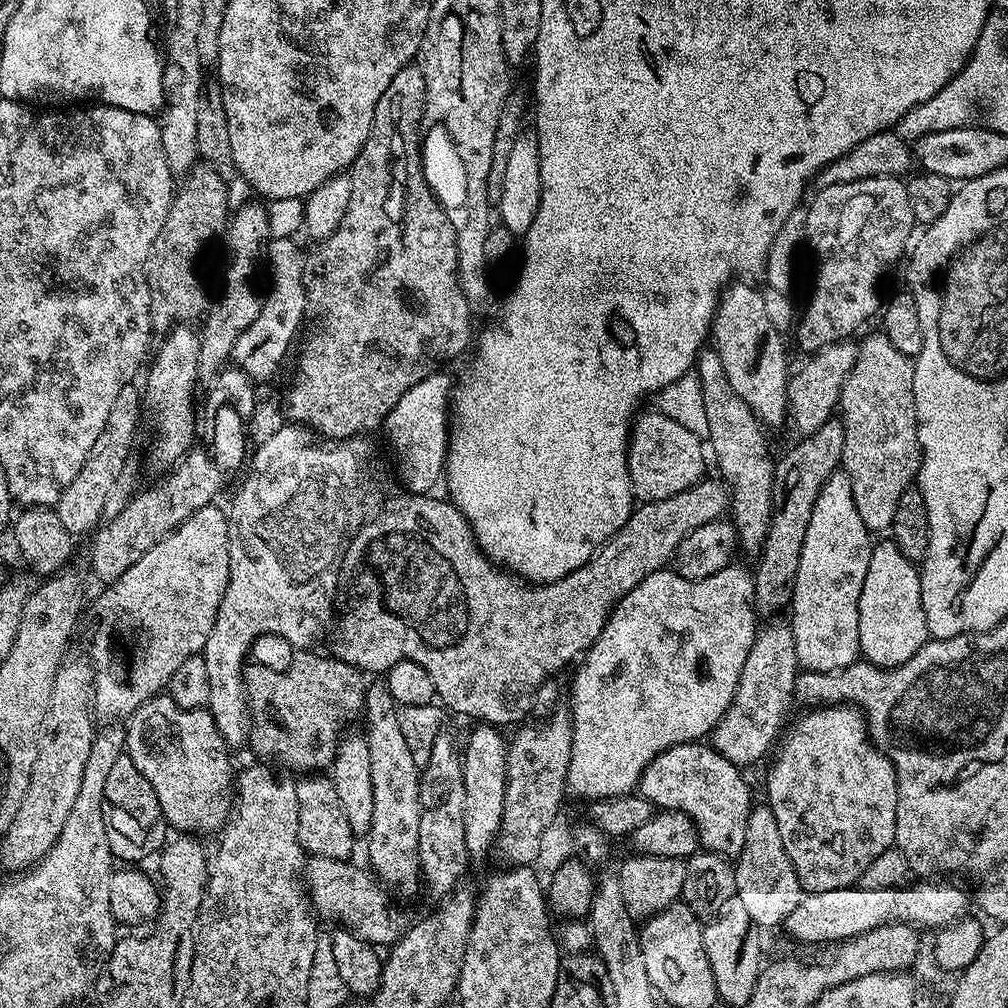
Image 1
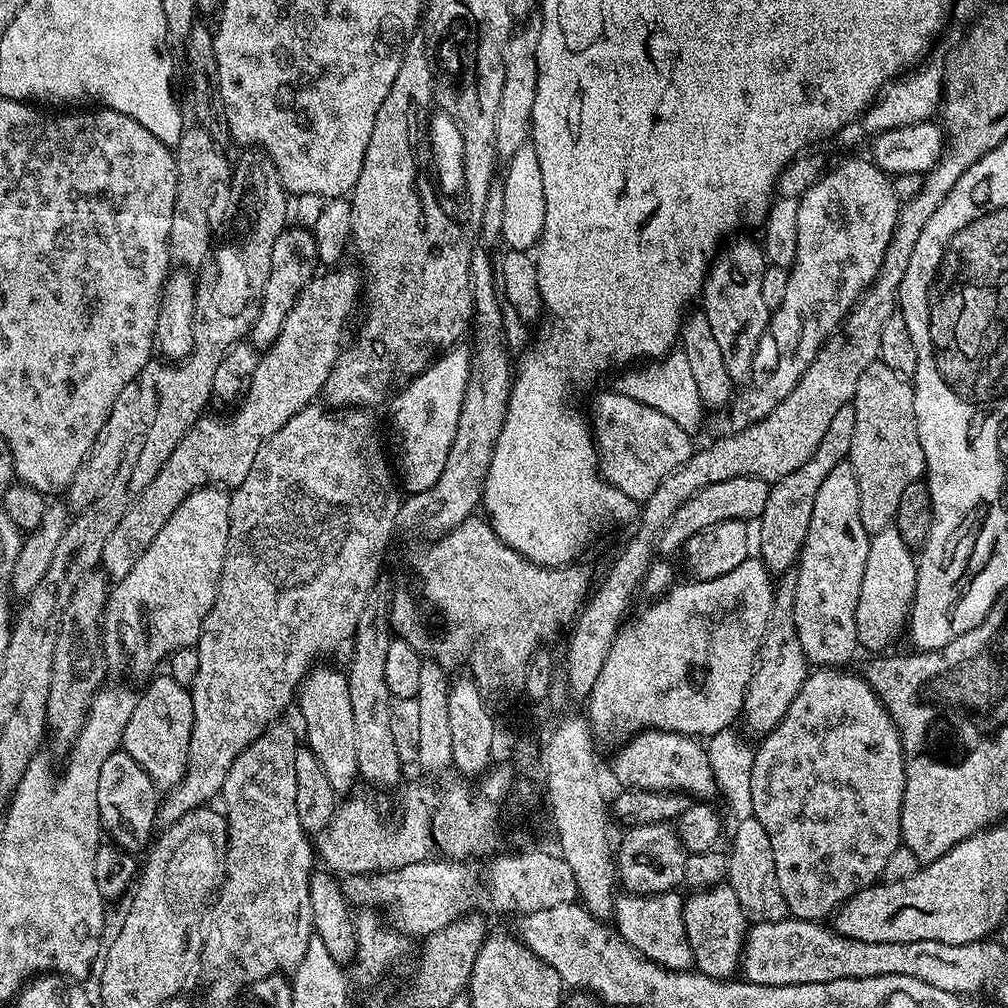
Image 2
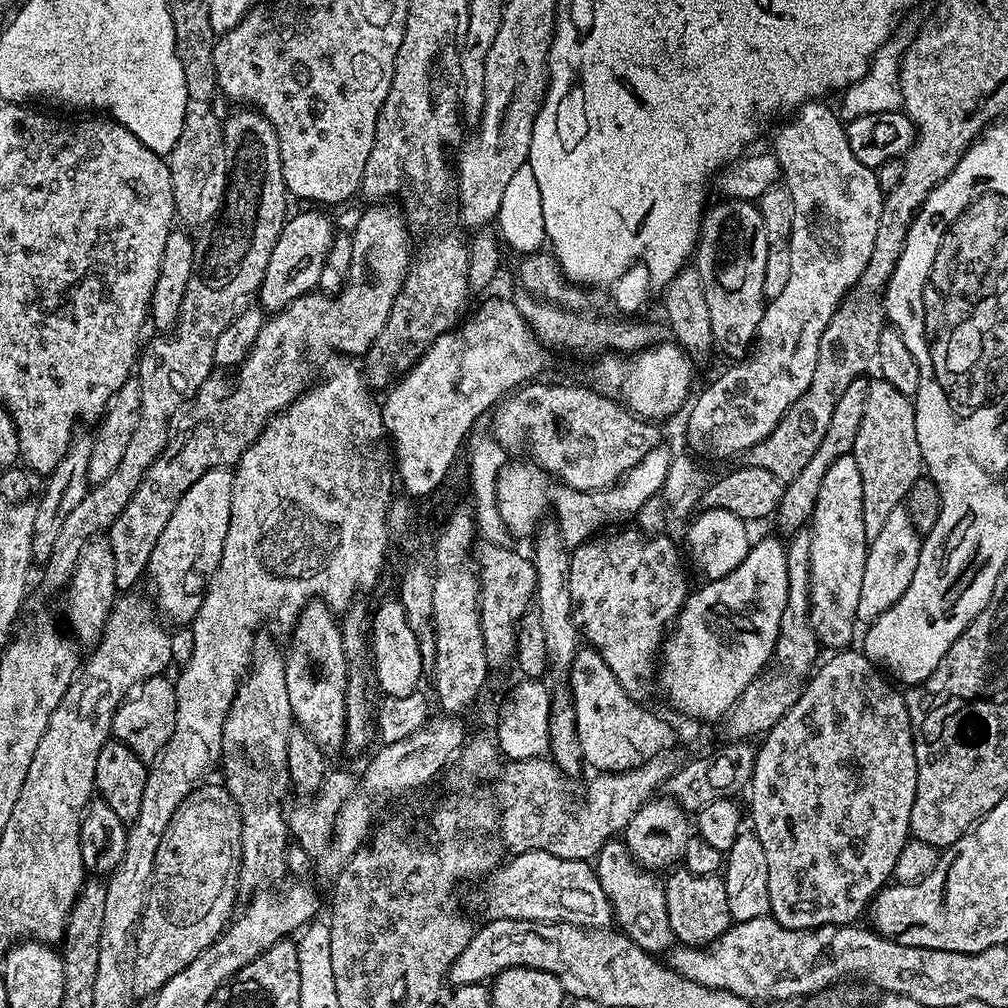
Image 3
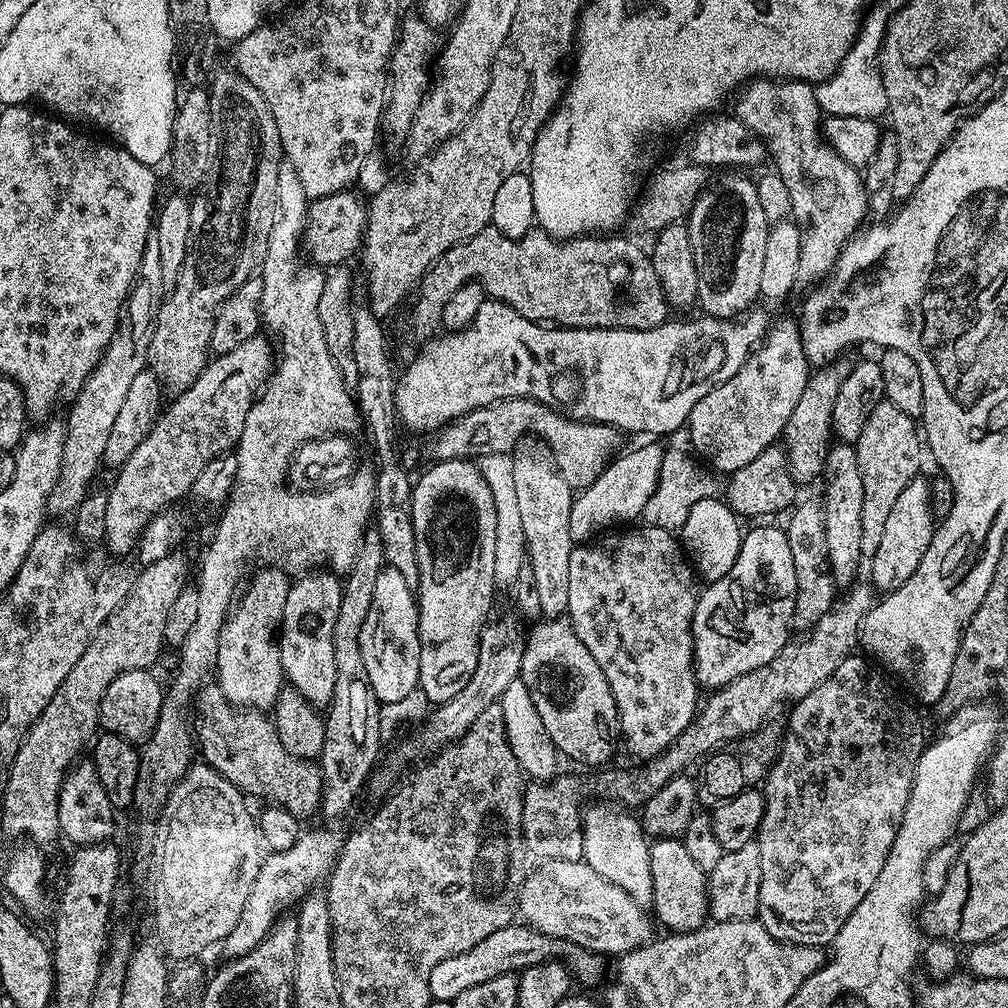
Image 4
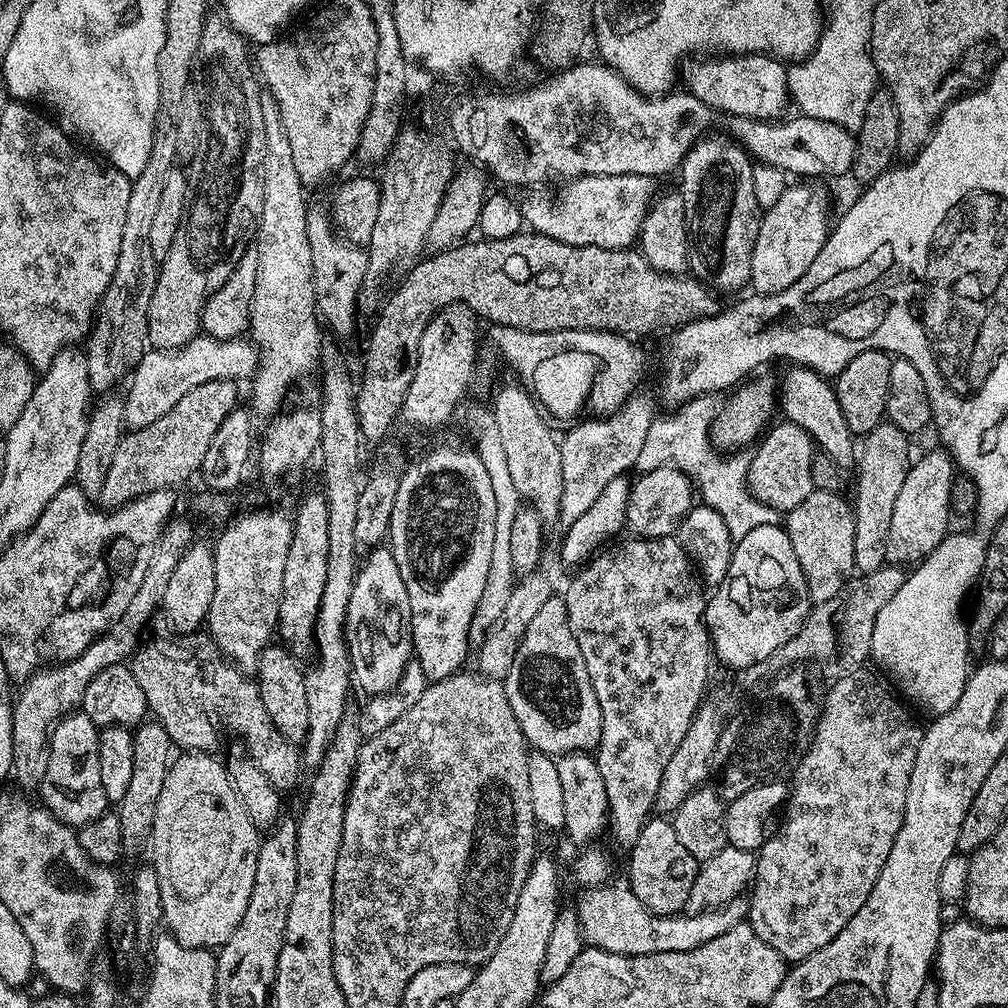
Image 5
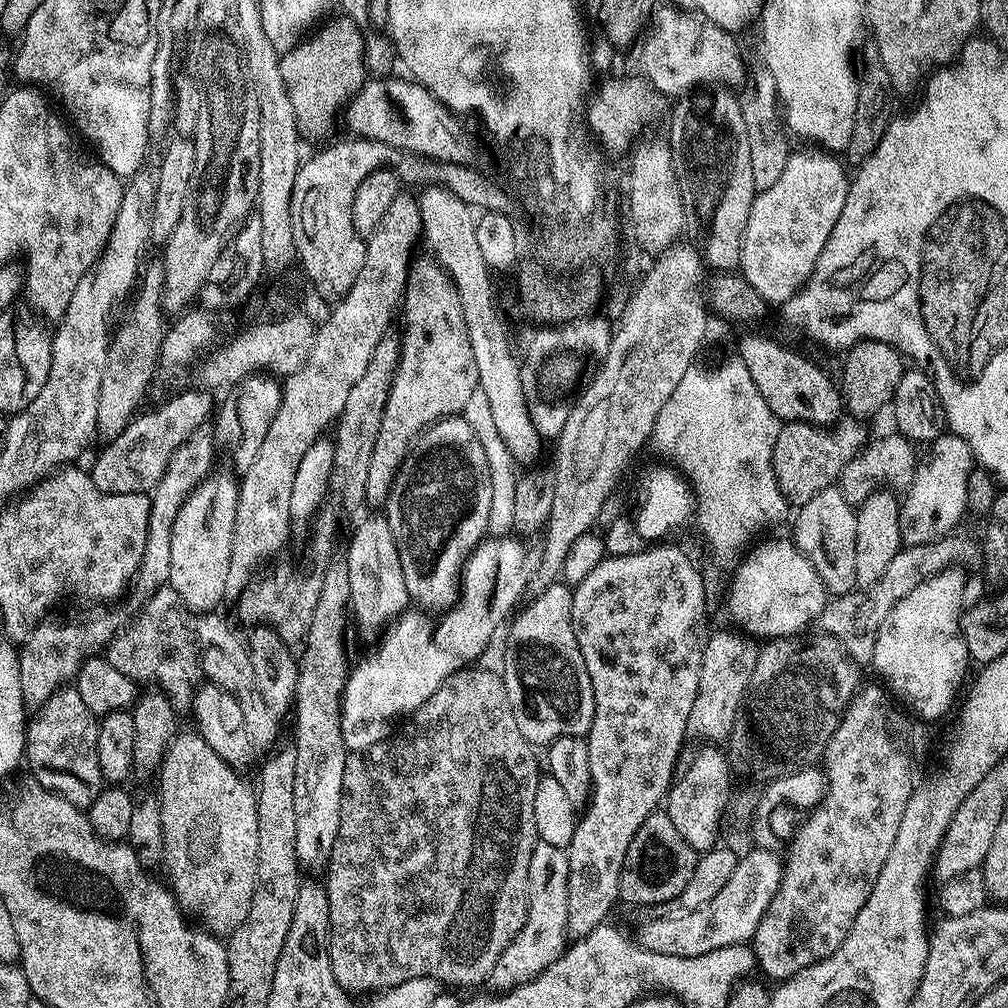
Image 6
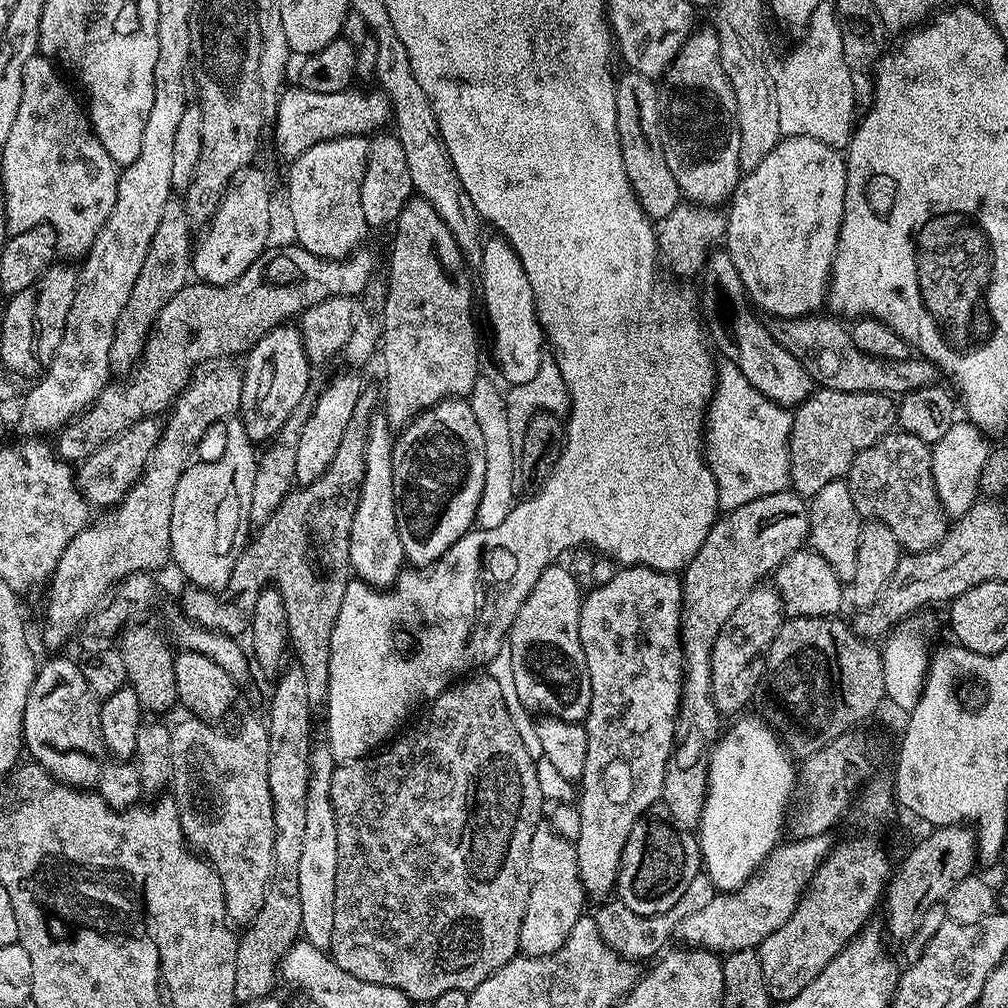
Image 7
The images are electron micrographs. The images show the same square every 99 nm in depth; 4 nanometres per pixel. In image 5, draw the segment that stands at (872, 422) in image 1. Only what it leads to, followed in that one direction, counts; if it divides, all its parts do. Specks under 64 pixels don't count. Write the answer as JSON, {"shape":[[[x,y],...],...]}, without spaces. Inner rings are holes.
{"shape":[[[882,422],[863,441],[858,456],[860,473],[856,476],[856,500],[854,499],[854,562],[857,573],[877,572],[879,568],[885,567],[890,517],[894,514],[894,502],[902,491],[902,482],[906,482],[910,467],[908,440],[909,433],[898,430],[898,426]]]}

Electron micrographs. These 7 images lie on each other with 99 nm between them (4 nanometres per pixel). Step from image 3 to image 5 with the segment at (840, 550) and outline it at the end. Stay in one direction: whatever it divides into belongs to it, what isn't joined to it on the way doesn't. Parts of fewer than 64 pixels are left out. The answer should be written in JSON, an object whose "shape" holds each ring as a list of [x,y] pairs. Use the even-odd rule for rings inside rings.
{"shape":[[[799,366],[789,367],[789,372],[781,380],[778,380],[778,400],[791,423],[802,426],[813,438],[815,447],[825,456],[829,456],[837,466],[844,464],[855,465],[858,460],[858,440],[853,436],[850,426],[846,422],[846,417],[842,414],[842,406],[838,406],[835,387],[825,377],[819,376],[814,370]]]}

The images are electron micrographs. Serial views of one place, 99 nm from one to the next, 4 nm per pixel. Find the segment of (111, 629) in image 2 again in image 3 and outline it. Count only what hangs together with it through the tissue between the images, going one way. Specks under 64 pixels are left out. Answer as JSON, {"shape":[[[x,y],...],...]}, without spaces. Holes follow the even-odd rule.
{"shape":[[[228,466],[202,474],[202,478],[182,494],[182,502],[178,502],[174,514],[170,514],[170,522],[166,522],[150,554],[146,576],[149,581],[152,579],[152,588],[156,591],[154,604],[159,615],[165,621],[173,620],[173,625],[191,625],[202,606],[204,591],[220,564],[226,530],[230,526],[233,475],[233,469]]]}

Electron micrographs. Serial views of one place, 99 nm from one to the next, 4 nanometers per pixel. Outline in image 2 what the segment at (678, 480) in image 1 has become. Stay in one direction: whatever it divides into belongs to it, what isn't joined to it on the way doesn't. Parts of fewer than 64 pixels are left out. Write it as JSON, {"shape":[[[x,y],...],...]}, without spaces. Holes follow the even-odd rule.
{"shape":[[[609,390],[596,400],[590,412],[590,424],[598,449],[598,471],[608,483],[614,485],[626,498],[642,502],[658,490],[658,482],[678,466],[690,459],[694,451],[693,437],[678,422],[666,418],[626,394]]]}

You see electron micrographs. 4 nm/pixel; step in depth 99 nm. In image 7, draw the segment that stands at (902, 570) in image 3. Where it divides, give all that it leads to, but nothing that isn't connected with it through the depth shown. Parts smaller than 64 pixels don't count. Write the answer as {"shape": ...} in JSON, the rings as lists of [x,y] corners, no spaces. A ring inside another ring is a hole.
{"shape":[[[954,422],[938,442],[931,445],[934,490],[938,494],[944,513],[950,518],[959,518],[978,502],[982,465],[990,451],[989,437],[971,422]]]}

